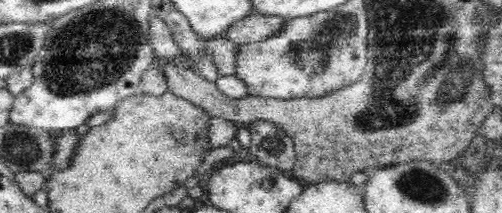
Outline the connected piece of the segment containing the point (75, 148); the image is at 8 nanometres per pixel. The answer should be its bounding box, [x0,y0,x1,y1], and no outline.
[43,129,82,182]

